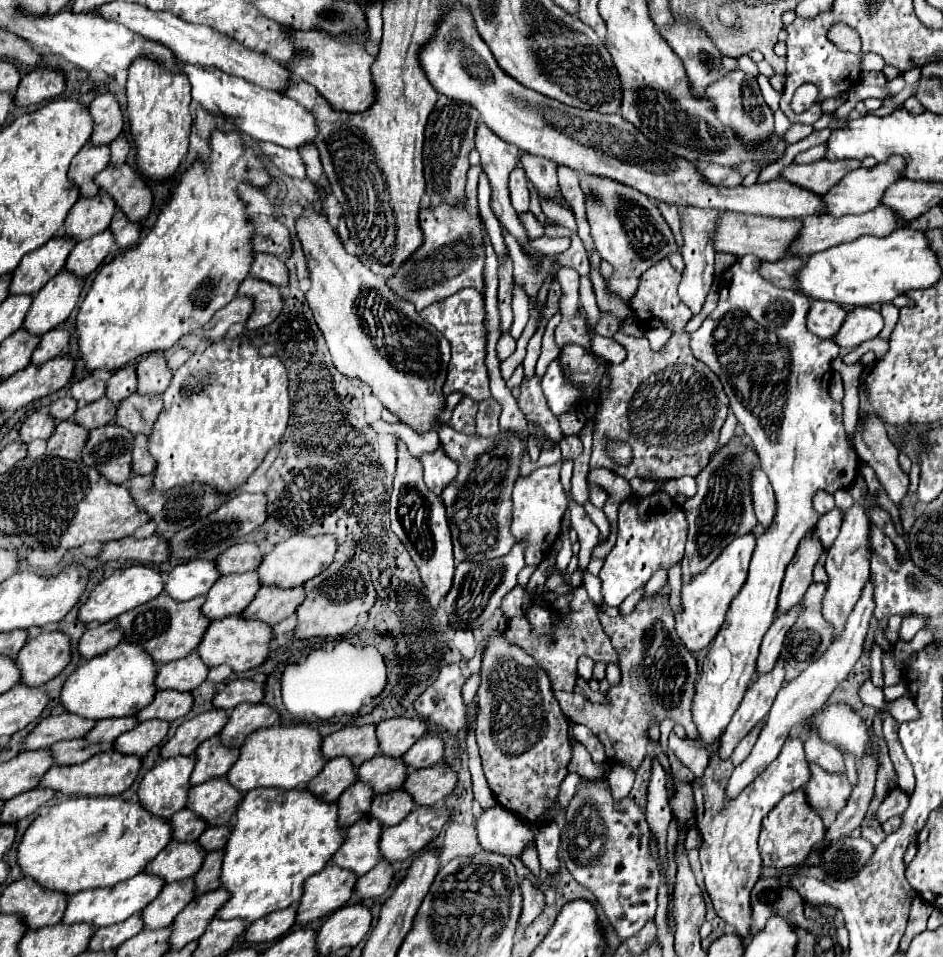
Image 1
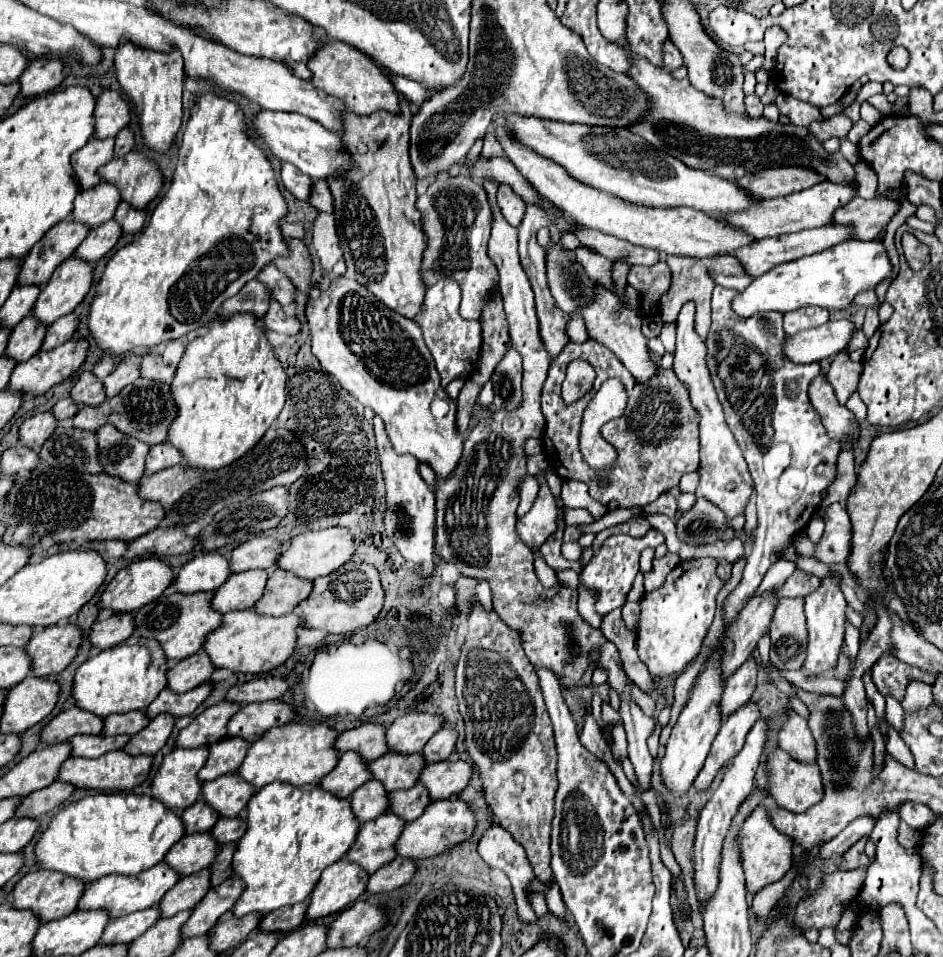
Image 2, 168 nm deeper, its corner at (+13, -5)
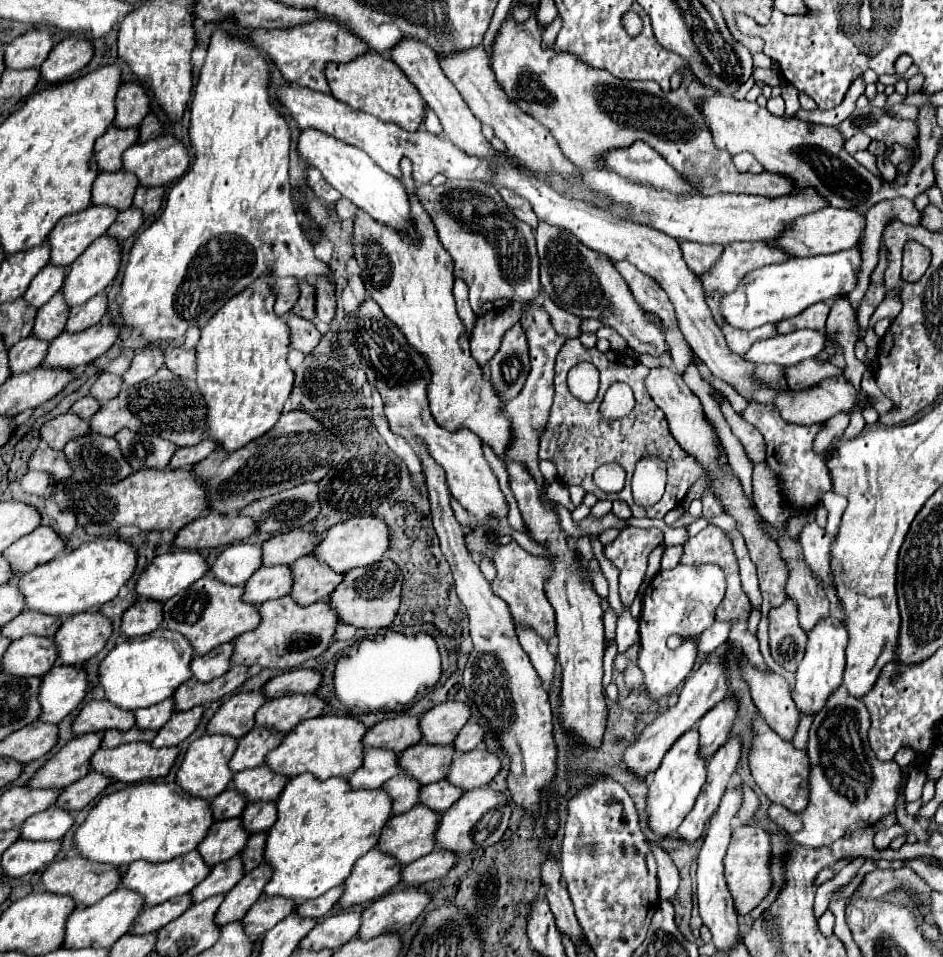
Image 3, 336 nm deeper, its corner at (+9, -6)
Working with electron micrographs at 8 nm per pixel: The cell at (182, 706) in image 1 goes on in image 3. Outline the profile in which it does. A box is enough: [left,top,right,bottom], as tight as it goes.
[174,665,248,711]

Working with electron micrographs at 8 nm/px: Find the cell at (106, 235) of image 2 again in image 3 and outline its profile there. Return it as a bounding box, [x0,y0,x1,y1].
[108,207,144,241]

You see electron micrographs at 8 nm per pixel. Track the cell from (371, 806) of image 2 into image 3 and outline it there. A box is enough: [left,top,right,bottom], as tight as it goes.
[384,773,420,815]

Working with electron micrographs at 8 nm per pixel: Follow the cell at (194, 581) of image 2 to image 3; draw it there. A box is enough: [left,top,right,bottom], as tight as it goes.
[210,543,262,585]

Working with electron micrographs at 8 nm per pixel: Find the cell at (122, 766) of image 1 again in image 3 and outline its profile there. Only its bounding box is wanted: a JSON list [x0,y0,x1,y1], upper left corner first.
[92,743,180,783]

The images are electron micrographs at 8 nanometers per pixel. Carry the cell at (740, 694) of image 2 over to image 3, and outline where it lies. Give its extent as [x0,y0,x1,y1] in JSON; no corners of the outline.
[696,699,736,759]

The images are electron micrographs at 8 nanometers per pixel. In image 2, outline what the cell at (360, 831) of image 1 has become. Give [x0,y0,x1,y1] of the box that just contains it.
[344,812,404,874]

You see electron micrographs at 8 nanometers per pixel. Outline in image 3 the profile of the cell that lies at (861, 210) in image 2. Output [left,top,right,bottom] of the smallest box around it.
[768,207,866,257]

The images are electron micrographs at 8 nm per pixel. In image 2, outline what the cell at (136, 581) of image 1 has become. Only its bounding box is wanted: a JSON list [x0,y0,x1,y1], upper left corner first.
[98,558,174,612]

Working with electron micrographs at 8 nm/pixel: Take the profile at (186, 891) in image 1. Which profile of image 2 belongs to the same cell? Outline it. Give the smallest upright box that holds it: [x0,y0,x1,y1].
[158,870,210,918]

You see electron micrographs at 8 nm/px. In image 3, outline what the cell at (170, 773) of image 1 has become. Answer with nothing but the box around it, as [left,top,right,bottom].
[176,735,238,801]

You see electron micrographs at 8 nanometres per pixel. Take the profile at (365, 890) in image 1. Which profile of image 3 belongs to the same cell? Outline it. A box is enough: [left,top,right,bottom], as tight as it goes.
[402,849,460,885]

